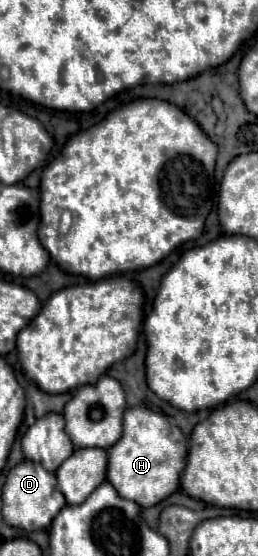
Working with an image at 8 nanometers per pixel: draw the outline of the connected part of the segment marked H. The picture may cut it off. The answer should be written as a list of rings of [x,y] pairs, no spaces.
[[[132,407],[124,413],[124,433],[120,441],[108,449],[108,481],[124,499],[138,503],[140,507],[152,507],[180,487],[186,455],[188,439],[180,427],[170,425],[166,417],[148,407]]]

